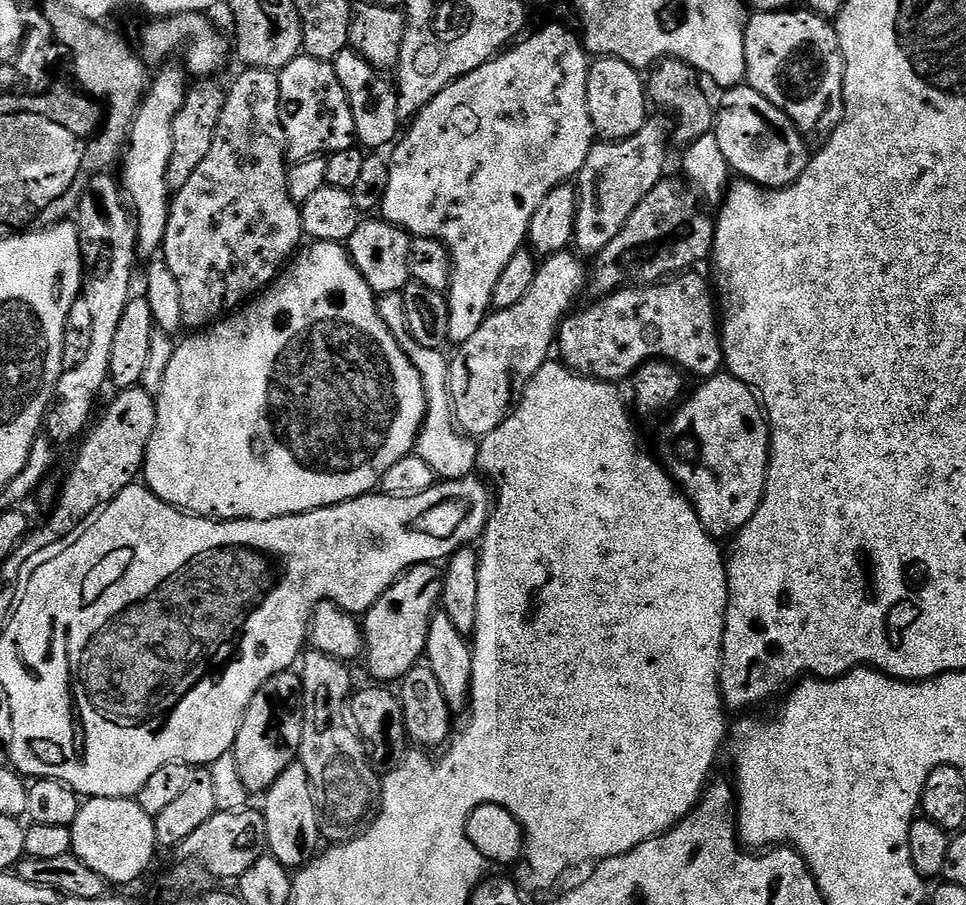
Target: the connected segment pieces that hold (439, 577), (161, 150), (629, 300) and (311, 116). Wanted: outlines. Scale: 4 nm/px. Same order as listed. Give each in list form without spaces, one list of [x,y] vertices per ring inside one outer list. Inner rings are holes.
[[[439,563],[415,564],[407,572],[403,572],[393,584],[370,606],[362,616],[364,633],[363,659],[368,659],[368,672],[376,682],[399,682],[414,665],[421,663],[424,647],[428,637],[428,621],[432,613],[437,611],[440,595],[444,593],[444,574]]]
[[[166,68],[153,80],[151,77],[144,98],[140,102],[138,114],[134,118],[132,136],[122,157],[124,169],[118,172],[125,197],[130,201],[134,213],[136,242],[141,257],[155,257],[161,251],[166,234],[170,203],[166,170],[170,162],[170,153],[174,151],[174,118],[178,110],[182,110],[184,96],[190,87],[189,81],[184,81],[185,73],[181,72],[176,68]]]
[[[689,270],[679,278],[669,279],[667,282],[659,284],[649,284],[639,288],[621,288],[618,292],[612,292],[610,295],[597,299],[596,304],[592,304],[589,308],[581,307],[579,310],[573,311],[571,315],[565,319],[564,323],[560,326],[558,333],[558,356],[563,363],[567,364],[574,372],[580,373],[582,376],[591,376],[593,380],[606,380],[609,382],[621,382],[620,380],[627,381],[632,378],[637,370],[643,366],[644,363],[650,363],[651,360],[668,361],[675,364],[679,369],[685,373],[700,376],[699,378],[707,378],[715,376],[724,368],[724,346],[722,343],[722,328],[718,323],[718,304],[714,299],[714,288],[711,283],[708,284],[699,276],[699,271]]]
[[[301,54],[295,56],[284,68],[279,69],[278,75],[280,77],[280,117],[288,139],[289,157],[296,160],[324,158],[333,152],[351,148],[357,143],[354,114],[350,110],[346,90],[342,90],[342,82],[338,82],[336,69],[329,61]]]

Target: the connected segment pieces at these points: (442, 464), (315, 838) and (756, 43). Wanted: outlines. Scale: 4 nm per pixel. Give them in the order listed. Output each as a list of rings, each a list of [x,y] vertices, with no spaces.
[[[387,292],[383,293],[377,301],[377,312],[383,321],[386,322],[392,336],[400,349],[406,353],[412,366],[418,370],[422,378],[424,396],[427,398],[427,413],[424,416],[423,426],[420,428],[419,438],[416,440],[415,453],[422,458],[433,473],[439,479],[445,480],[462,480],[473,475],[479,463],[479,445],[465,433],[460,432],[459,427],[454,423],[454,413],[452,410],[452,400],[449,398],[449,366],[450,362],[447,355],[444,356],[437,347],[417,342],[413,334],[409,331],[409,320],[407,311],[407,299],[403,293]]]
[[[299,762],[290,765],[282,774],[278,774],[278,782],[263,793],[262,813],[265,818],[265,838],[267,851],[282,866],[289,870],[299,870],[321,851],[322,833],[320,831],[320,815],[314,802],[314,794],[310,786],[310,778]]]
[[[811,10],[796,11],[753,11],[747,17],[744,26],[744,57],[748,67],[746,83],[749,88],[777,101],[801,132],[831,134],[844,116],[844,55],[840,49],[840,39],[835,27],[829,21],[827,24],[823,15]]]

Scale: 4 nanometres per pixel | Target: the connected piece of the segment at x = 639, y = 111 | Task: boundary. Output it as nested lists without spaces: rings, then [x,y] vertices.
[[[616,56],[591,61],[586,82],[586,102],[593,133],[601,141],[628,139],[640,131],[650,117],[650,101],[646,95],[646,80],[641,69],[622,62]]]

